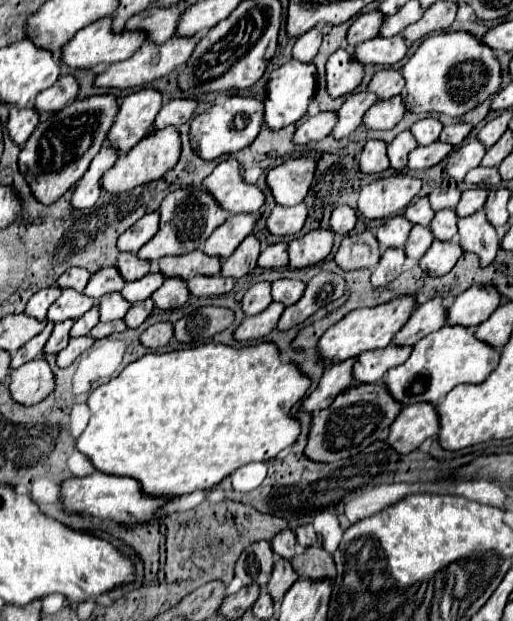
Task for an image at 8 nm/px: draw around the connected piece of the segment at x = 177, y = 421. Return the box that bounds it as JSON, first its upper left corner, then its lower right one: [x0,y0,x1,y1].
[75,343,311,499]

